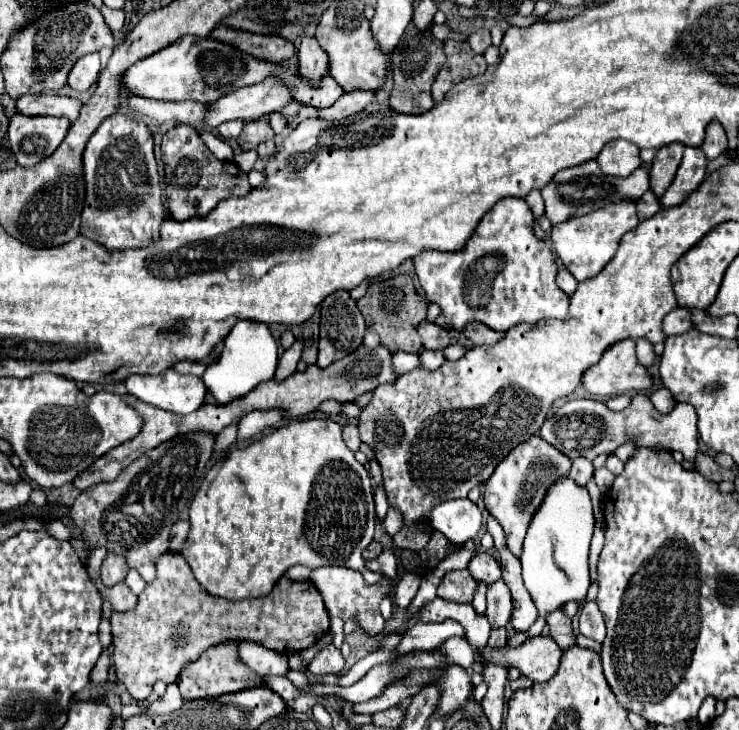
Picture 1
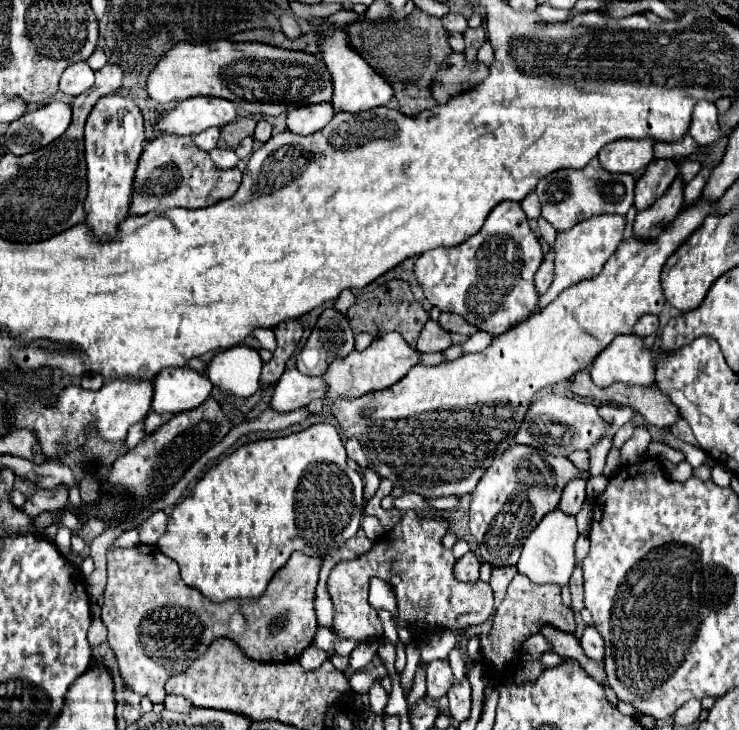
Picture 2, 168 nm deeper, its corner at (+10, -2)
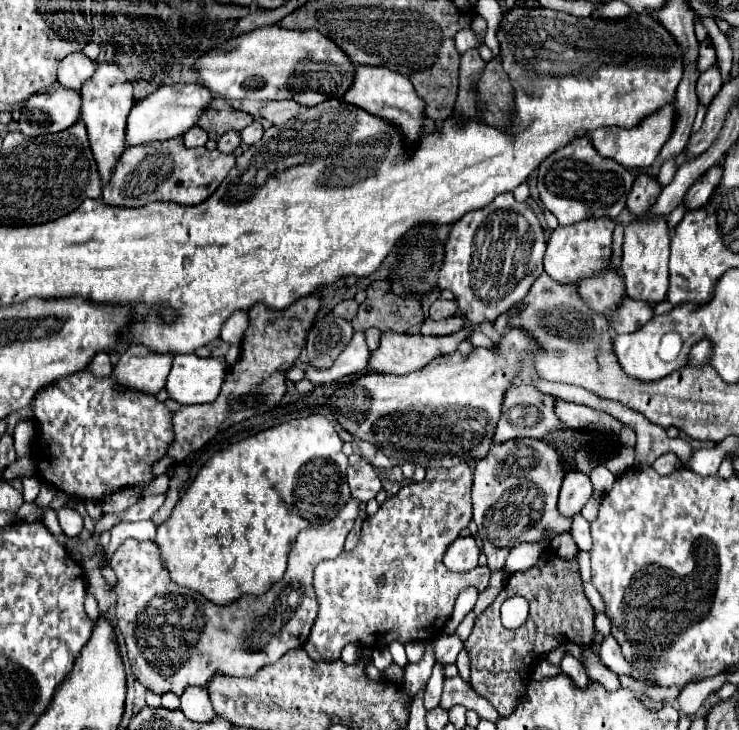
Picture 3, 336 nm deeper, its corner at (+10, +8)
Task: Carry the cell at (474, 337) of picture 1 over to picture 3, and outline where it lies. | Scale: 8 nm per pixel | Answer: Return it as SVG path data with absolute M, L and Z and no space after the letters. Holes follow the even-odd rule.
M436 300L436 302L430 306L430 318L432 318L432 320L444 320L444 318L454 316L456 310L458 310L456 302L450 302L450 300Z

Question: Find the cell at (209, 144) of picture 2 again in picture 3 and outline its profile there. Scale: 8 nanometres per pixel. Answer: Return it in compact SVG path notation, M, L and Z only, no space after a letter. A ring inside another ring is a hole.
M194 126L194 130L188 130L184 136L182 136L184 144L188 148L198 148L198 146L204 146L206 140L208 140L208 134L200 128L200 126Z

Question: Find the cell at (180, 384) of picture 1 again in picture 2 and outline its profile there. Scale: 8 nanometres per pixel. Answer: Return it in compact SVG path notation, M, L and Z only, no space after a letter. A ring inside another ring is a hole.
M164 368L152 380L156 396L152 394L152 410L158 414L178 414L200 406L212 390L206 376L190 368Z

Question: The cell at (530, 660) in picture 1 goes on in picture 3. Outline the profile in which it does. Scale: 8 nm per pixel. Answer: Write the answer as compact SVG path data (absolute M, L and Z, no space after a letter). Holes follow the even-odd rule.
M566 654L566 656L564 656L564 660L562 660L562 672L564 672L566 676L570 676L576 686L586 688L586 686L590 684L590 678L588 678L582 662L578 662L572 654Z

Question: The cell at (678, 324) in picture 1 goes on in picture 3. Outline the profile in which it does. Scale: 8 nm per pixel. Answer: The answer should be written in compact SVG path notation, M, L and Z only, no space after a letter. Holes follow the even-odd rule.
M624 298L618 306L618 310L612 314L610 326L616 334L634 332L640 326L644 326L654 316L654 308L646 302L638 302L632 298Z

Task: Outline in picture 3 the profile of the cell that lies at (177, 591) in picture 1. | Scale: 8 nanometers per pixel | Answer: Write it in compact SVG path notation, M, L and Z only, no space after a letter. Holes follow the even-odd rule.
M350 500L328 524L302 530L298 534L282 580L278 580L276 588L270 588L270 602L264 596L244 596L226 608L218 606L208 620L204 614L204 596L170 580L168 570L160 562L158 546L154 542L128 538L112 554L110 566L118 576L118 584L114 588L118 594L118 628L126 640L128 658L136 680L154 694L172 692L180 696L186 686L206 688L210 678L216 674L252 676L262 666L280 660L280 656L284 656L288 650L302 648L318 612L312 572L318 562L324 558L336 558L344 550L344 540L358 518L358 510L360 502Z

